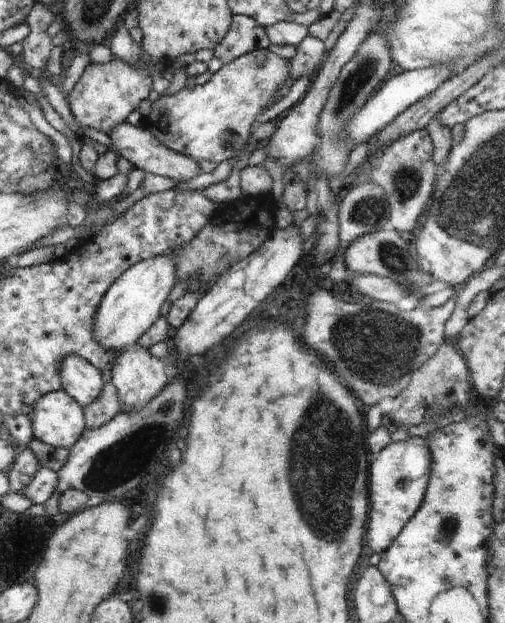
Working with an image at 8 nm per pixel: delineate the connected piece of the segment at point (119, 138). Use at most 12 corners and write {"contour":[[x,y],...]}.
{"contour":[[126,120],[108,132],[135,169],[187,181],[201,174],[191,157]]}

